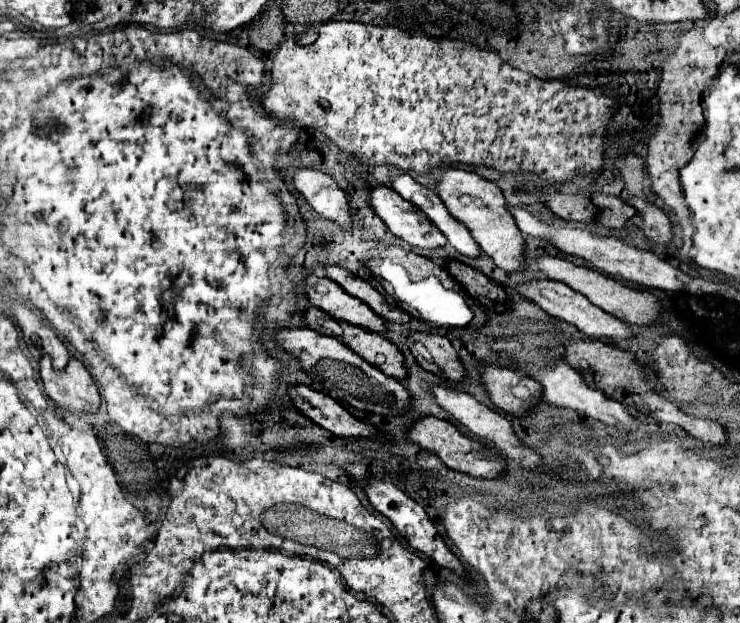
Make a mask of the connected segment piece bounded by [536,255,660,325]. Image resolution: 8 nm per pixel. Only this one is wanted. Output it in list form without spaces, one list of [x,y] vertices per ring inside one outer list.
[[[538,255],[536,257],[538,269],[540,273],[544,273],[548,279],[556,279],[564,285],[570,285],[574,291],[586,295],[588,301],[592,301],[596,307],[604,309],[606,313],[612,313],[614,317],[620,317],[626,323],[634,323],[634,325],[650,325],[658,313],[660,313],[660,303],[654,295],[646,293],[646,291],[638,291],[638,289],[630,289],[624,283],[620,283],[614,277],[608,277],[604,273],[598,273],[594,269],[588,267],[580,267],[574,265],[566,259],[558,259],[558,257],[550,257],[550,255]]]

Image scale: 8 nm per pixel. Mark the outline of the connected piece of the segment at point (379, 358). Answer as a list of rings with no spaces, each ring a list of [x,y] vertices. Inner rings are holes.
[[[338,321],[342,327],[342,333],[338,339],[348,345],[354,353],[364,357],[370,365],[378,367],[382,373],[392,375],[394,379],[406,377],[406,367],[404,367],[404,357],[398,351],[396,345],[392,345],[388,339],[380,337],[378,333],[366,331],[358,325],[350,325],[346,321]]]

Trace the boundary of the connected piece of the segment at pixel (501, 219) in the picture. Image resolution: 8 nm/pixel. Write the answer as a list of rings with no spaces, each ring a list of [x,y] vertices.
[[[448,167],[442,179],[434,185],[434,191],[444,201],[448,213],[456,221],[466,225],[466,229],[470,229],[470,235],[500,269],[518,271],[524,267],[524,235],[518,231],[512,215],[506,209],[502,191],[494,183],[482,179],[474,171]]]

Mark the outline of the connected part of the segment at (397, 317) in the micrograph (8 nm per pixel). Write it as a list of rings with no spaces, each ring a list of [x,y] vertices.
[[[328,265],[324,267],[324,273],[328,279],[336,281],[346,293],[358,297],[360,301],[364,301],[374,313],[378,313],[380,317],[388,319],[388,321],[398,321],[398,323],[406,323],[410,321],[410,315],[404,313],[402,309],[390,305],[368,281],[352,275],[350,271],[346,271],[344,267],[338,267],[338,265]]]

